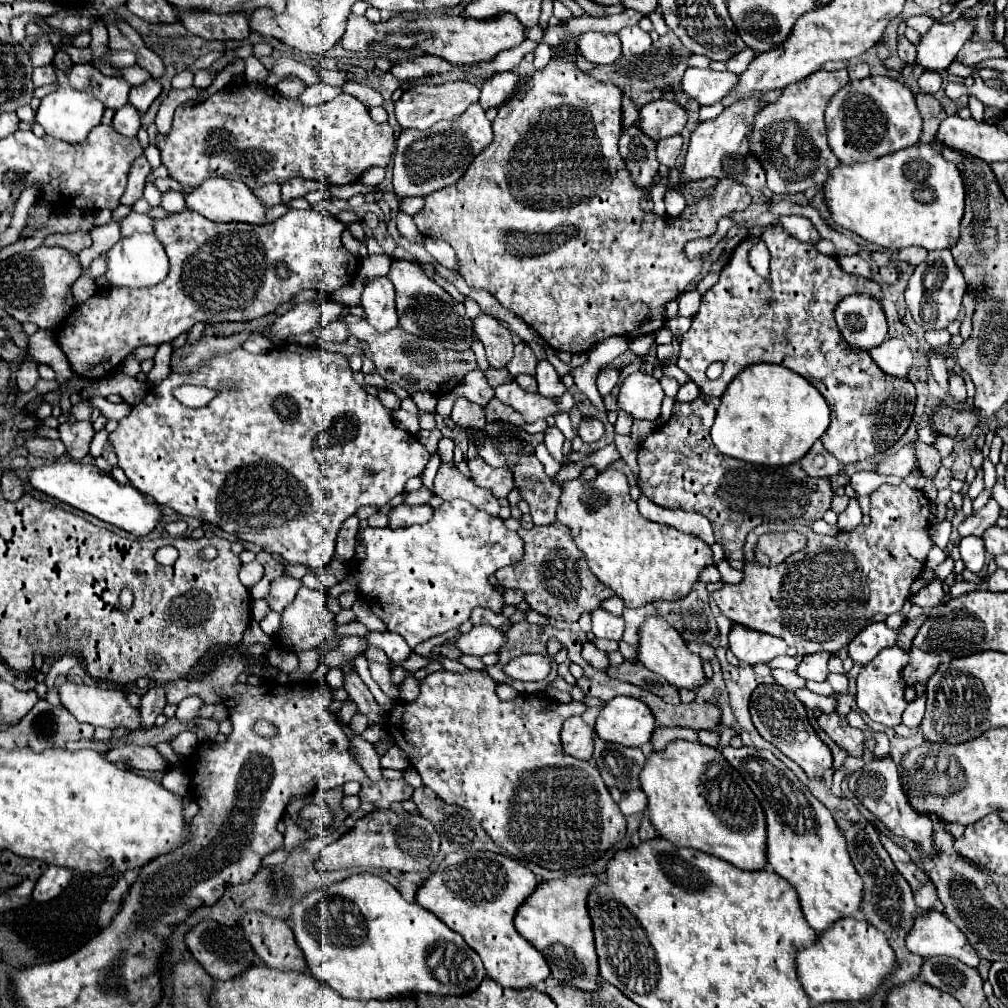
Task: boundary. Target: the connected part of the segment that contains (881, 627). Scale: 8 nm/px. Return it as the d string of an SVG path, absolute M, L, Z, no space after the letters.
M871 622L847 646L849 658L855 664L859 664L859 666L869 664L883 648L895 646L895 642L899 638L899 632L901 632L901 628L899 630L891 630L891 628L887 628L885 622Z

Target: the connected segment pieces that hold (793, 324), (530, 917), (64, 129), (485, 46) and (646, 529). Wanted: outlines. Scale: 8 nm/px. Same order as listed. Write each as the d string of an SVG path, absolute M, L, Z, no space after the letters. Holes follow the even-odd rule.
M769 228L759 238L743 240L731 254L729 264L721 270L719 282L707 290L701 298L701 306L697 314L691 318L691 328L681 336L681 350L677 358L677 366L699 386L699 390L707 398L719 398L729 382L747 366L757 362L781 364L805 380L809 380L827 400L831 408L831 424L827 432L821 436L825 450L829 450L841 464L853 464L859 460L877 454L877 444L893 444L897 442L911 424L913 408L915 408L915 386L909 380L895 380L893 376L883 376L871 356L863 350L849 348L843 336L839 336L839 328L835 324L835 304L839 304L845 296L861 292L869 294L875 300L881 300L883 290L877 282L847 274L835 256L825 256L815 250L813 244L803 244L795 240L783 228ZM763 240L771 252L771 278L761 278L749 266L749 250ZM713 362L723 362L725 370L717 380L707 378L707 366Z
M589 874L547 880L539 884L535 894L525 900L515 916L517 932L545 956L555 980L589 992L599 990L603 984L599 976L593 924L587 912L587 896L595 884L601 884L601 878Z
M56 70L57 74L57 90L47 94L41 100L39 110L35 112L35 120L45 128L45 132L53 138L65 140L65 142L81 142L87 140L87 134L101 124L101 116L105 106L91 96L91 92L83 92L83 90L75 90L69 84L67 73L63 70Z
M449 8L427 10L415 14L415 18L405 18L403 14L393 16L385 22L371 22L365 16L351 14L347 20L341 46L353 52L377 52L389 56L393 50L423 50L425 54L439 56L451 64L469 64L491 60L503 50L511 50L525 40L525 28L511 14L495 16L491 20L471 20L463 14L451 14Z
M607 468L599 472L595 482L567 480L561 488L563 496L557 508L557 520L571 528L573 540L587 556L591 572L599 576L627 608L639 608L655 600L685 598L695 582L699 582L701 570L713 564L709 544L639 514L637 502L629 496L629 484L623 472Z

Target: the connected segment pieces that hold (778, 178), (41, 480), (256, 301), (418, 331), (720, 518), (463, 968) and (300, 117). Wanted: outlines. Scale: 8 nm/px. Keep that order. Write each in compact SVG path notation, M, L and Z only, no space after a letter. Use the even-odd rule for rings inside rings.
M819 70L803 84L783 88L775 102L755 114L753 130L747 138L749 152L759 160L767 174L767 188L775 194L797 194L821 186L837 166L837 156L827 144L825 108L835 92L849 82L847 70ZM773 108L777 108L773 112Z
M57 460L57 462L35 468L29 474L29 480L33 488L45 492L47 496L57 498L73 508L79 508L121 530L127 530L137 538L151 534L163 518L159 506L155 502L149 502L135 486L119 484L111 474L101 472L95 464L85 464L75 460Z
M185 210L181 214L173 214L171 218L165 218L165 220L155 220L155 236L159 238L159 242L163 244L163 248L165 248L165 252L167 252L167 256L171 260L171 270L169 270L167 278L163 282L159 282L157 286L151 286L151 288L109 288L109 290L99 290L95 296L91 296L83 304L79 304L69 314L69 318L65 320L65 324L57 332L57 344L65 352L69 364L71 364L73 374L77 374L81 378L89 378L89 380L101 380L105 376L111 376L117 370L117 366L123 362L123 358L127 354L131 354L135 348L139 348L143 344L145 346L147 344L159 346L163 342L175 340L179 334L191 330L191 326L195 322L213 324L213 322L233 322L233 320L255 320L255 318L261 318L261 316L273 312L279 304L289 302L301 290L317 290L317 292L323 292L323 294L335 292L335 290L343 288L345 284L349 284L355 278L355 274L357 274L357 258L353 254L349 254L343 248L343 244L341 244L341 234L343 232L345 232L345 224L341 224L333 214L329 214L329 212L315 212L315 210L289 210L285 216L281 216L273 224L265 224L265 226L253 226L253 224L243 224L243 222L215 224L215 222L207 220L205 216L201 216L197 212L191 212L191 210Z
M393 258L387 278L395 286L395 304L399 314L399 324L405 332L431 338L451 350L469 350L473 344L473 322L463 316L463 304L455 300L449 292L427 278L423 268L415 262Z
M697 398L693 402L679 402L673 406L673 416L665 426L655 428L641 444L639 444L639 476L643 482L643 492L651 502L663 508L679 508L685 512L697 512L709 518L715 530L715 542L721 544L725 558L743 560L743 544L747 534L763 524L763 522L797 522L801 526L811 526L815 520L823 518L825 510L829 510L833 500L831 480L829 478L811 478L799 464L781 466L781 468L765 468L757 464L747 464L743 460L735 460L731 456L723 456L711 436L709 430L715 420L715 406L707 398Z
M369 872L337 882L331 886L331 890L317 890L305 896L299 904L295 904L291 922L309 972L321 982L329 984L343 998L367 1002L413 996L417 992L437 996L467 996L475 992L481 980L487 976L479 954L465 944L463 936L453 932L419 904L407 902L387 880Z
M227 84L201 104L179 106L175 110L171 132L157 132L157 148L161 150L161 160L169 170L169 176L181 184L193 186L201 184L205 178L221 176L243 180L251 190L255 190L269 182L283 184L289 178L323 180L327 184L357 182L367 168L385 168L391 162L395 134L387 122L375 122L369 116L367 106L349 94L317 106L305 106L299 100L287 100L279 92L271 92L259 84Z

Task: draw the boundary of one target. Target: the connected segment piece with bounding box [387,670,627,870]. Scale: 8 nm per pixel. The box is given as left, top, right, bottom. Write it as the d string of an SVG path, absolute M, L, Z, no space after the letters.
M439 670L435 674L429 674L427 680L421 682L421 694L415 702L411 704L397 704L391 712L389 712L389 720L387 720L387 728L393 734L397 746L407 754L411 766L421 774L423 784L429 786L441 800L445 800L447 804L457 804L461 808L467 808L487 830L487 834L491 836L491 840L501 846L509 856L517 858L517 860L527 860L527 862L535 862L547 870L575 870L575 868L583 868L585 860L587 864L595 862L597 858L601 858L613 844L617 844L619 840L625 838L625 830L627 830L627 822L625 816L621 814L619 806L613 802L599 770L595 766L591 766L591 762L585 760L577 760L569 754L563 752L561 748L561 740L559 740L559 732L561 726L567 718L571 716L581 716L585 712L585 704L583 702L569 702L569 704L561 704L545 694L541 694L541 698L537 694L519 694L517 698L503 702L499 700L497 692L495 692L495 682L485 674L485 670L471 670L471 672L449 672L449 670Z

